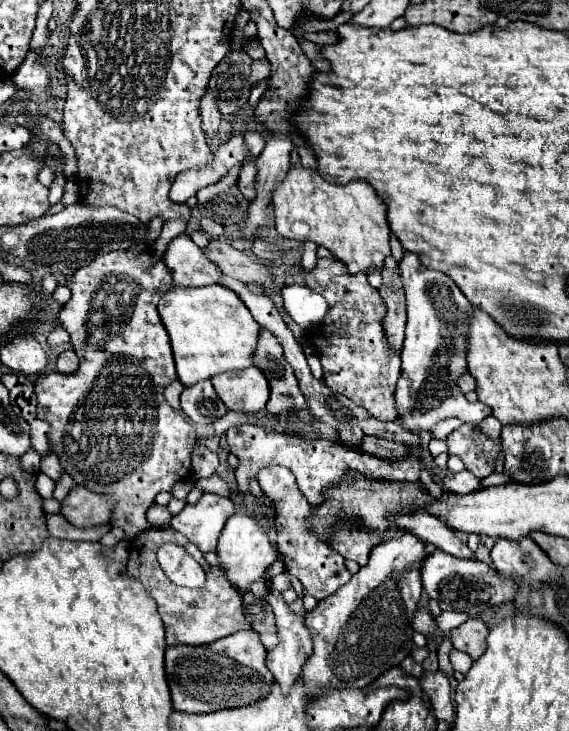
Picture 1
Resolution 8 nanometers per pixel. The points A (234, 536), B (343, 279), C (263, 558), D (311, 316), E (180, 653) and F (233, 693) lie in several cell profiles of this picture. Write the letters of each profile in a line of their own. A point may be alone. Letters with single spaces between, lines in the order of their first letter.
A C
B
D
E F

